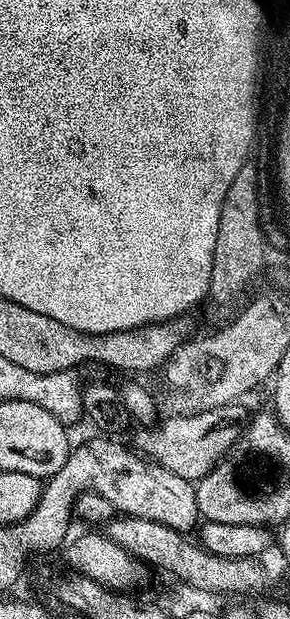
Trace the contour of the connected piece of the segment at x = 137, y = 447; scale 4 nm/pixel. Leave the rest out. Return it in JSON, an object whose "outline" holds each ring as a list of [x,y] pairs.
{"outline":[[[234,402],[188,416],[171,414],[168,415],[168,420],[160,419],[154,427],[136,427],[134,451],[142,454],[148,461],[177,474],[177,478],[198,482],[235,444],[245,420],[239,406]]]}

